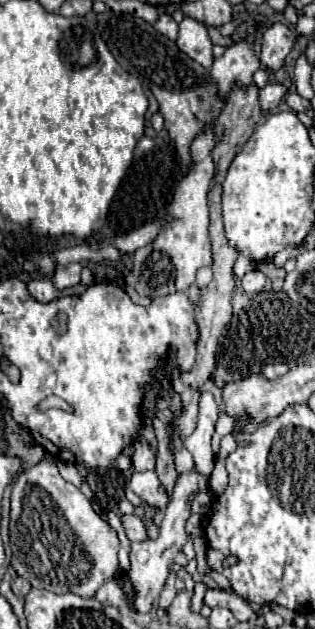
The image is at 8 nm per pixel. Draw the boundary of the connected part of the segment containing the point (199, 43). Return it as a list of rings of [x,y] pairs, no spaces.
[[[185,17],[179,23],[179,37],[177,37],[177,47],[187,53],[193,61],[201,63],[203,67],[211,67],[213,63],[213,43],[209,39],[207,27],[191,17]]]

